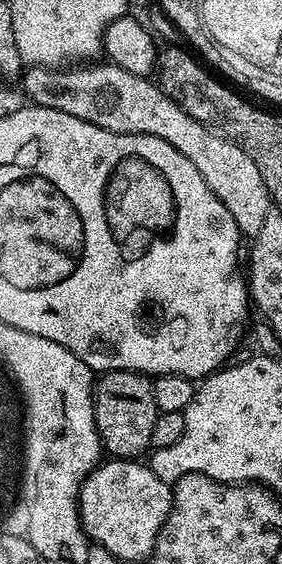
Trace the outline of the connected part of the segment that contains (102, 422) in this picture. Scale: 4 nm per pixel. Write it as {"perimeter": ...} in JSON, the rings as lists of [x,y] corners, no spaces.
{"perimeter":[[[105,371],[95,380],[94,417],[96,418],[96,428],[100,434],[101,448],[109,456],[117,459],[139,460],[140,454],[144,450],[147,452],[152,447],[152,434],[157,414],[155,389],[153,380],[149,376],[141,375],[139,371]]]}

